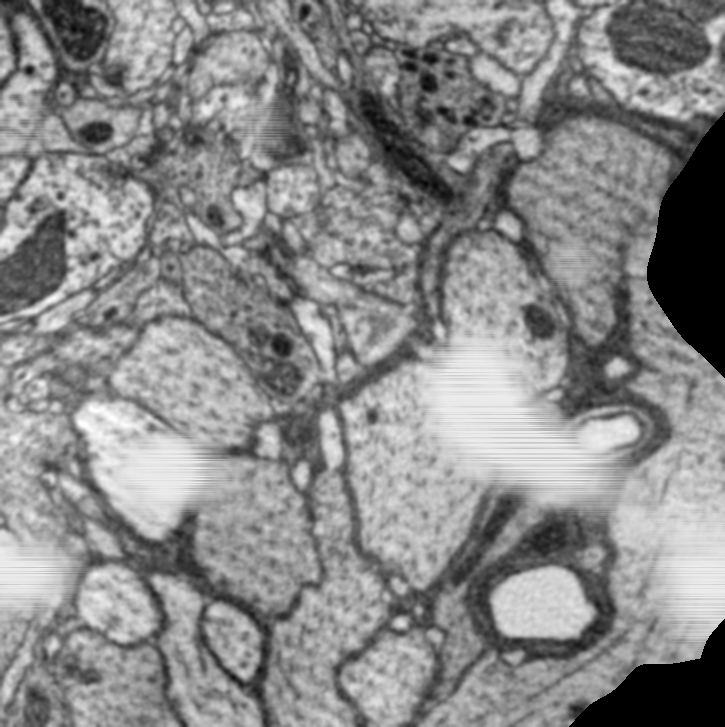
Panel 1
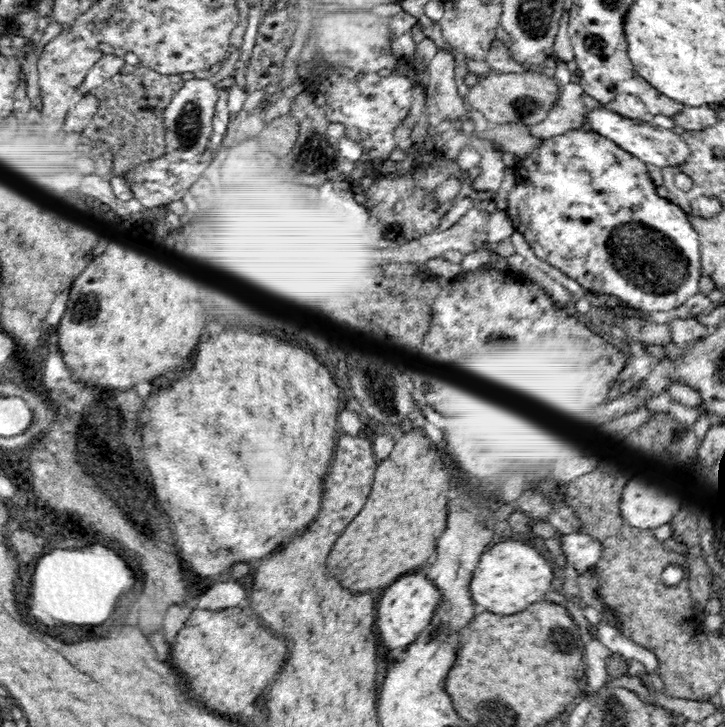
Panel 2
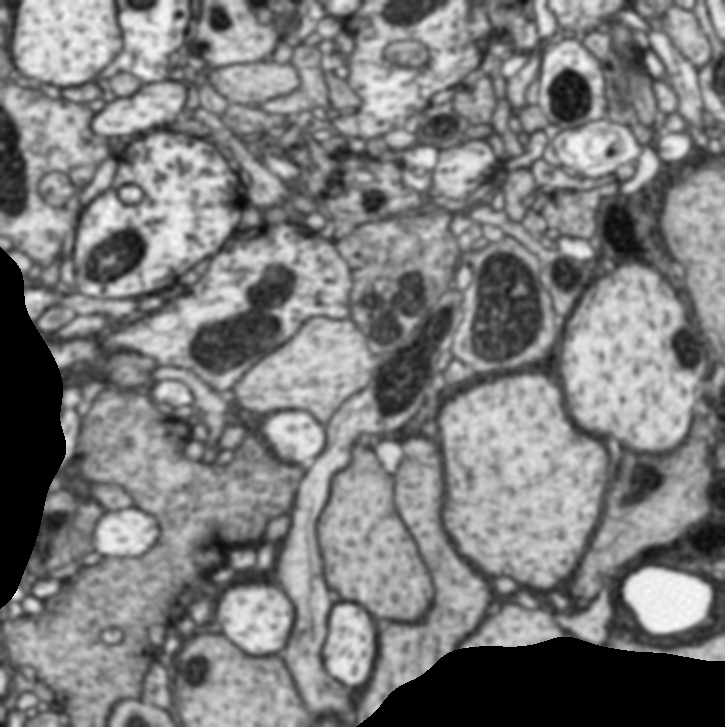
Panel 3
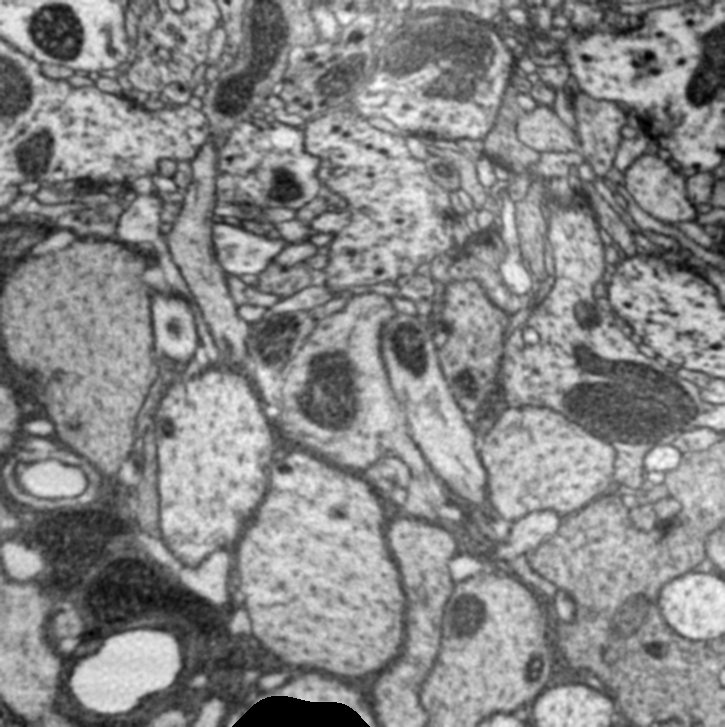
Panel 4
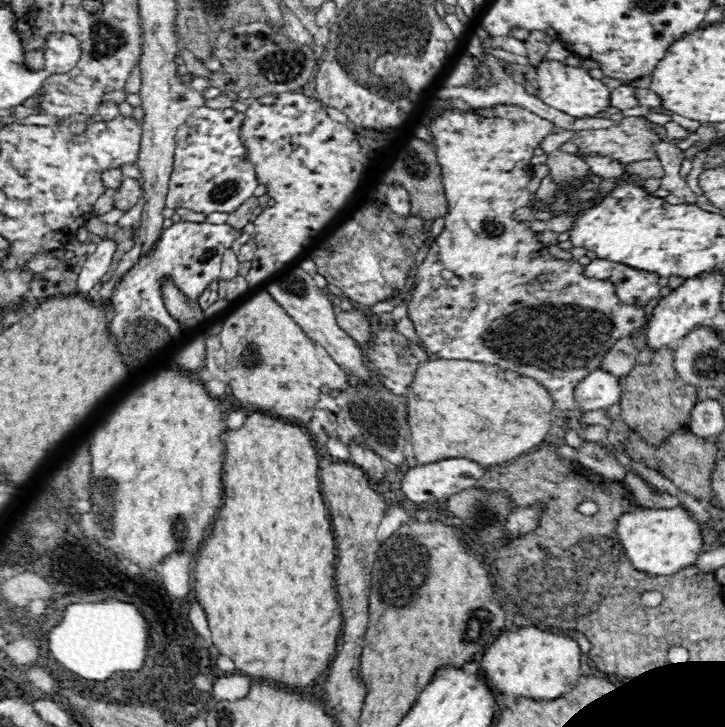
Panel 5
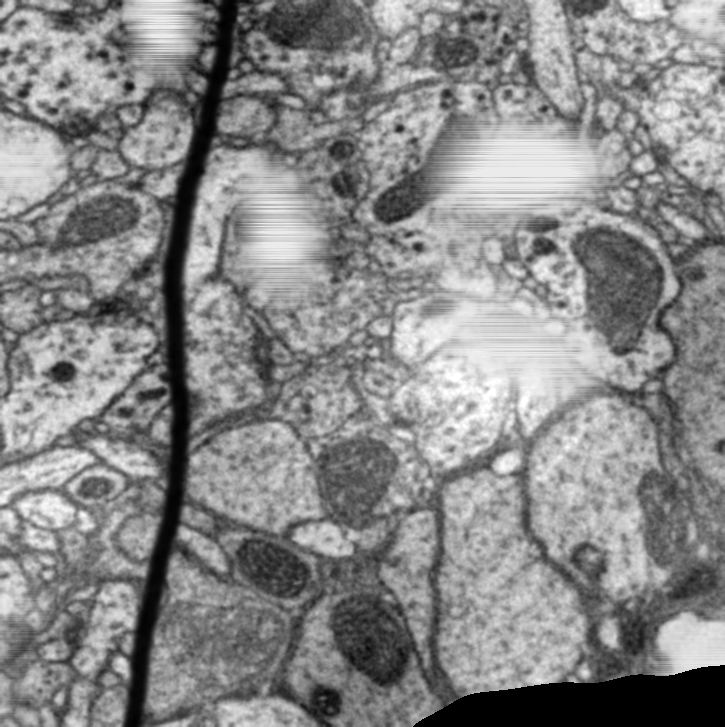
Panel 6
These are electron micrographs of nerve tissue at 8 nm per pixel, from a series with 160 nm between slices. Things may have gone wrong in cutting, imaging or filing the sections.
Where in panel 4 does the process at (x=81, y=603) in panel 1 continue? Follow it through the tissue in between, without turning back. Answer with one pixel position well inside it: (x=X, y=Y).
(x=576, y=717)

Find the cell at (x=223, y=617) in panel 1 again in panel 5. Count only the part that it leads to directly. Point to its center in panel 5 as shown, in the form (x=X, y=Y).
(x=449, y=718)

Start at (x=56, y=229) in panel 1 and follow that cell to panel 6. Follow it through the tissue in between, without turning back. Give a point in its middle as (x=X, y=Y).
(x=64, y=373)

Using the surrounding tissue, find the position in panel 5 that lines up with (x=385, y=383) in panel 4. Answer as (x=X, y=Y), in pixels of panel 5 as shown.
(x=305, y=333)

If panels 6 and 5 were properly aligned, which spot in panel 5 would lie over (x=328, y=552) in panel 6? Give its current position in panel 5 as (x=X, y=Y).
(x=419, y=500)

